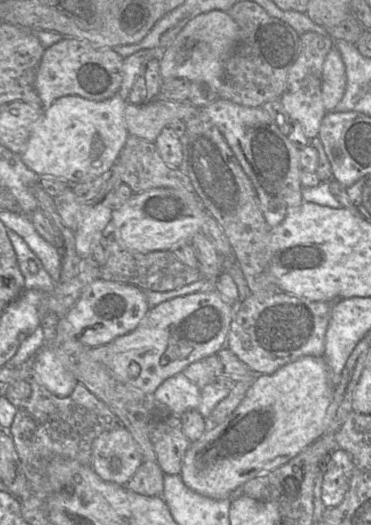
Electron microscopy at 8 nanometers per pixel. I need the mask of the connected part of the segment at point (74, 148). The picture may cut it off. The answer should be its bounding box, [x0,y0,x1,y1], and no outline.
[20,49,164,184]

